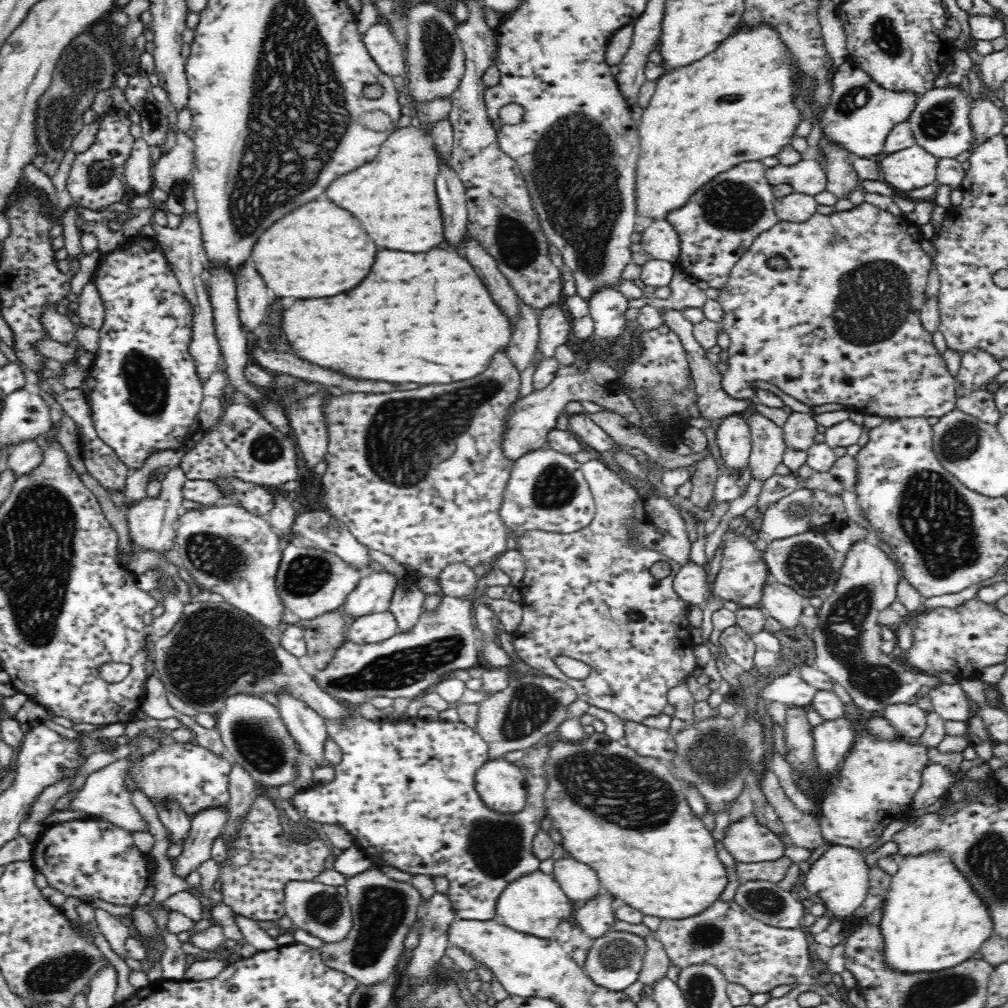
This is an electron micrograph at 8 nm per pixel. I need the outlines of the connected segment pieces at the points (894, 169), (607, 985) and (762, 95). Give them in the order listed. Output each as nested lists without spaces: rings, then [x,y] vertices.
[[[914,144],[895,153],[887,154],[885,158],[882,158],[878,170],[882,171],[882,176],[884,176],[885,182],[890,187],[896,192],[905,195],[916,188],[937,183],[936,161],[937,158],[932,153],[928,152],[924,147]]]
[[[610,930],[604,936],[594,939],[586,962],[583,962],[583,969],[596,985],[611,991],[623,991],[629,984],[638,980],[644,952],[646,945],[642,937]]]
[[[760,24],[754,30],[741,26],[711,54],[664,72],[657,79],[656,90],[637,123],[642,150],[635,176],[637,215],[655,221],[664,220],[668,214],[684,208],[690,197],[707,182],[738,162],[776,157],[778,151],[791,142],[798,122],[802,120],[801,111],[796,112],[792,98],[788,98],[788,90],[792,90],[788,76],[795,76],[795,66],[791,65],[788,51],[775,30]]]

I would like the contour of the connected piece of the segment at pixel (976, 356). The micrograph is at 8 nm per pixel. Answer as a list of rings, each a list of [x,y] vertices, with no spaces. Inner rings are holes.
[[[982,348],[961,352],[961,367],[957,376],[960,386],[967,392],[989,387],[989,382],[1001,372],[996,356]]]

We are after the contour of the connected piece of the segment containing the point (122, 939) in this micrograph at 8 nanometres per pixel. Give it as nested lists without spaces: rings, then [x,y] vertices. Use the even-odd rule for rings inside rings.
[[[95,908],[94,916],[100,931],[102,931],[108,943],[110,943],[110,948],[114,950],[122,960],[133,964],[125,947],[126,940],[130,937],[130,927],[126,927],[114,914],[110,914],[110,912],[106,912],[106,910],[100,908]]]

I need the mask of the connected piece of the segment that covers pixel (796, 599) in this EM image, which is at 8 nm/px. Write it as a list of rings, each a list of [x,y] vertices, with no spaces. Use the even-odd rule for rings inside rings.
[[[770,578],[761,586],[760,607],[765,606],[772,618],[783,628],[791,630],[798,626],[804,604],[803,596],[794,588]]]

